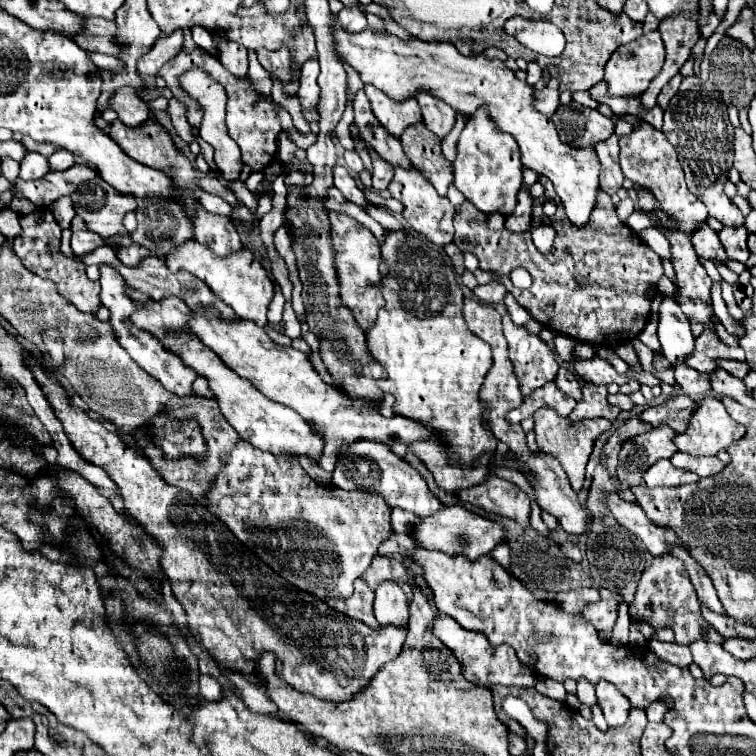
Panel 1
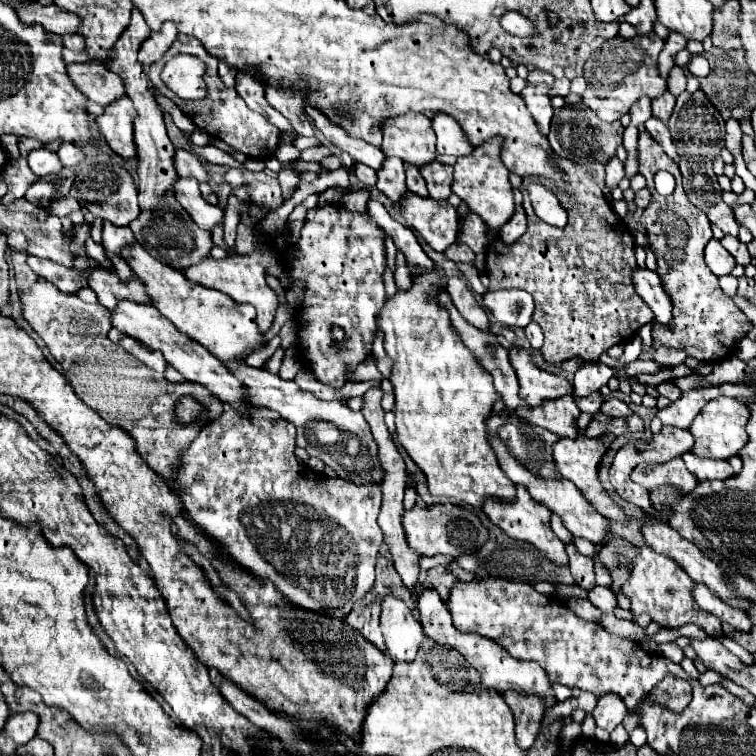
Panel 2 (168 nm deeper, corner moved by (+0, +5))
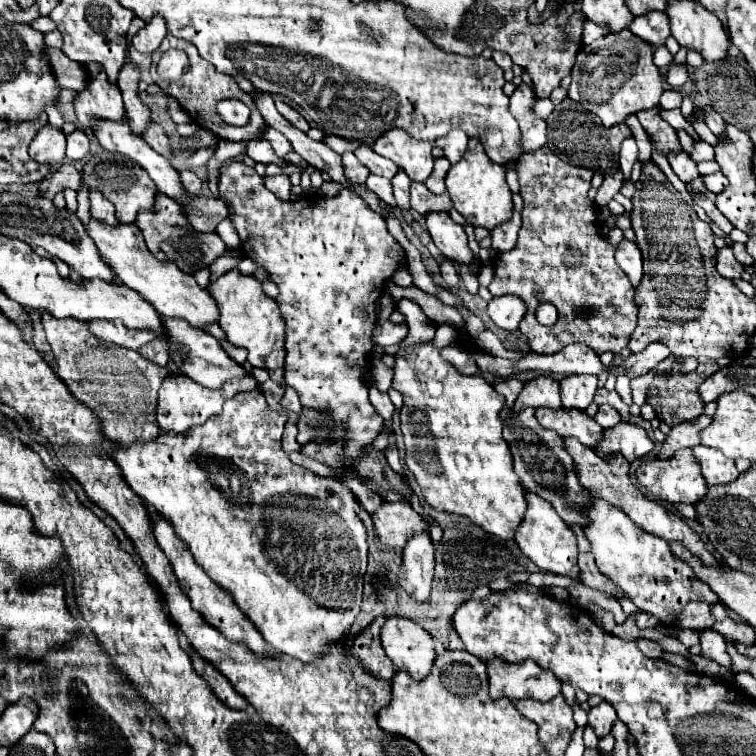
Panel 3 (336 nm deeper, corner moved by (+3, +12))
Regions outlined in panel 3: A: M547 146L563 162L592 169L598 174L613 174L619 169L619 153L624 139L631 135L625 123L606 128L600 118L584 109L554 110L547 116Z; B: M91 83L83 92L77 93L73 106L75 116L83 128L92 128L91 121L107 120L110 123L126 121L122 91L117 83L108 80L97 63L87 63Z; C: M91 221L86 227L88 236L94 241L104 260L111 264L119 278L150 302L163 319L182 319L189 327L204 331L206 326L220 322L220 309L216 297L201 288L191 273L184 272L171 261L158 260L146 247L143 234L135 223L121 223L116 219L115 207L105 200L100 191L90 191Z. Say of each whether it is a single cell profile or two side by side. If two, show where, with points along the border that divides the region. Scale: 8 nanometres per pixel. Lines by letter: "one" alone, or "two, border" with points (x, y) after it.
A: one
B: one
C: two, border (92, 217), (106, 224), (120, 223)

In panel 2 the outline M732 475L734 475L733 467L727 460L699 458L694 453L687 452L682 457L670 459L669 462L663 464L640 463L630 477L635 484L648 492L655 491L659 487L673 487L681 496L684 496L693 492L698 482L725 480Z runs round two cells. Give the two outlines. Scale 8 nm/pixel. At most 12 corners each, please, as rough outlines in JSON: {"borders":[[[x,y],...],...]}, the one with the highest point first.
{"borders":[[[682,456],[698,482],[725,480],[734,475],[727,460]],[[682,457],[640,463],[630,475],[640,488],[673,487],[681,496],[698,484]]]}

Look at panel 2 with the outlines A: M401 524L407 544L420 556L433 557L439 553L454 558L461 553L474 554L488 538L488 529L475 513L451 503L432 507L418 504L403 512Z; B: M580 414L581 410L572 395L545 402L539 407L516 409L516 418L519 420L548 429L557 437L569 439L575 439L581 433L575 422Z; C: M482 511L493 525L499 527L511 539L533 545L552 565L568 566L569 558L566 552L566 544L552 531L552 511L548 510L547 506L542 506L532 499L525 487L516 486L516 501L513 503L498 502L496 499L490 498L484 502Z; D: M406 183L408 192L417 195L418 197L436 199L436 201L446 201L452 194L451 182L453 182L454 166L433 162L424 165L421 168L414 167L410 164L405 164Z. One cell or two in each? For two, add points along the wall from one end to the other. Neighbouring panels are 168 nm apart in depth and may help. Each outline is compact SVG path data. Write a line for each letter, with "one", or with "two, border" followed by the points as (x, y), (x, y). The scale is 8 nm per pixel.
A: one
B: one
C: one
D: two, border (420, 168), (420, 175), (425, 182), (429, 195)

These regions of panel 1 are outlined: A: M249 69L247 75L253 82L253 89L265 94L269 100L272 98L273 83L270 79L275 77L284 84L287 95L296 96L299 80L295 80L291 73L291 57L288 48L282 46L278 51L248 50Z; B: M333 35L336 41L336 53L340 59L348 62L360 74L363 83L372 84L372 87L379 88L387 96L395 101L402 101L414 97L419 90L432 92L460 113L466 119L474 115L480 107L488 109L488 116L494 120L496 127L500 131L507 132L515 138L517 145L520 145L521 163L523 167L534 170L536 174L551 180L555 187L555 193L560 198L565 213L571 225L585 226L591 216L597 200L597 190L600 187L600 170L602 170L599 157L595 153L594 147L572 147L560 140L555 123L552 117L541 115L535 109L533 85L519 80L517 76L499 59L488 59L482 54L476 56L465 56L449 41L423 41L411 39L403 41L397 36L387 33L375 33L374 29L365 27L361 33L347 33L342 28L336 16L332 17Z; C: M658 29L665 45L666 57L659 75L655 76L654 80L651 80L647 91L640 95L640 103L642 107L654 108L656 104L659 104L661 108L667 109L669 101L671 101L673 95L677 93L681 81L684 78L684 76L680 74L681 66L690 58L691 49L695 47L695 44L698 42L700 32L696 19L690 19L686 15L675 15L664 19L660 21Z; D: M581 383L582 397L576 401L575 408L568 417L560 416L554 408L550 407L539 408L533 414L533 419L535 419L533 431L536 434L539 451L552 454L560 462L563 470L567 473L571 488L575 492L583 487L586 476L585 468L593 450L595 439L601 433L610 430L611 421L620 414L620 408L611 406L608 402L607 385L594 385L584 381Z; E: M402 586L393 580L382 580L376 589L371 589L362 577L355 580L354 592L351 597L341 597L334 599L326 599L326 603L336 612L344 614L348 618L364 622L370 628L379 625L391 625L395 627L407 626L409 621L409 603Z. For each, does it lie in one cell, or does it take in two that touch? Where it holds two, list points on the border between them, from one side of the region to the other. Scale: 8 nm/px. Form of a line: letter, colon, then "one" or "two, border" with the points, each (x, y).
A: two, border (256, 51), (258, 61), (272, 76)
B: one
C: two, border (679, 73), (660, 90), (656, 96), (656, 103)
D: two, border (568, 417), (577, 420), (601, 416), (610, 421)
E: two, border (374, 589), (373, 613), (380, 624)

